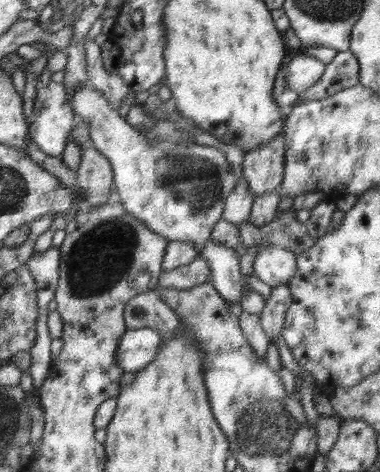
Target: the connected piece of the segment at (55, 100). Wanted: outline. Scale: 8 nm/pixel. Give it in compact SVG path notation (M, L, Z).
M50 82L47 86L37 86L32 115L34 121L29 126L30 138L41 152L58 157L63 153L67 137L77 121L64 85Z

